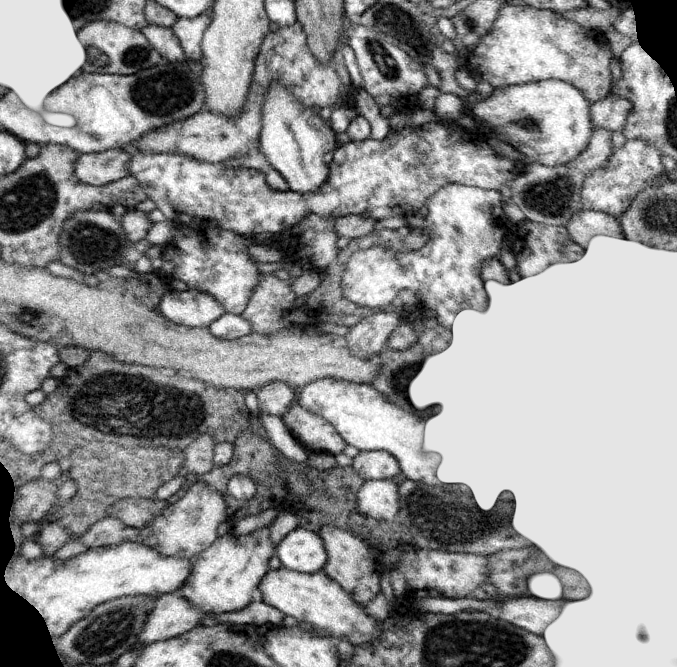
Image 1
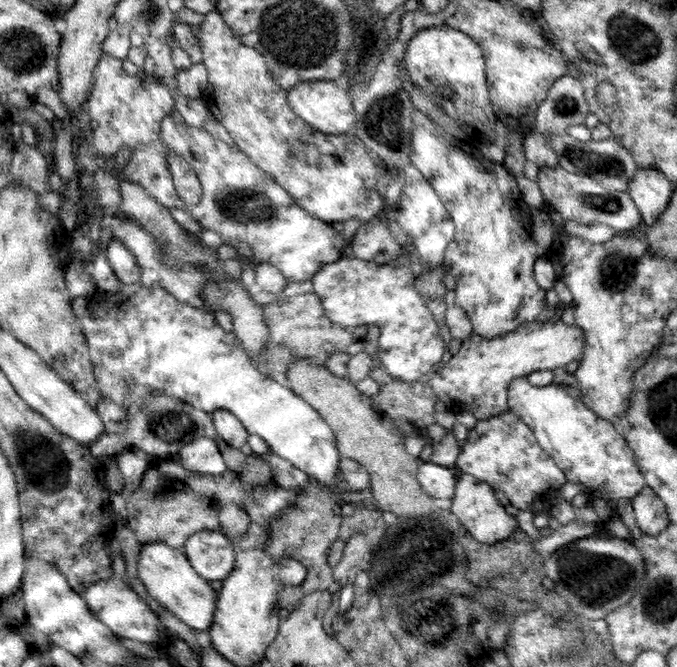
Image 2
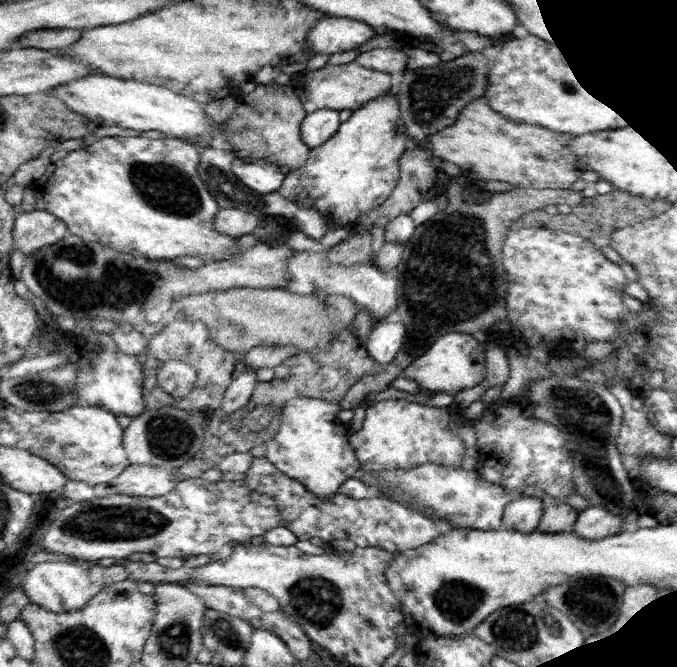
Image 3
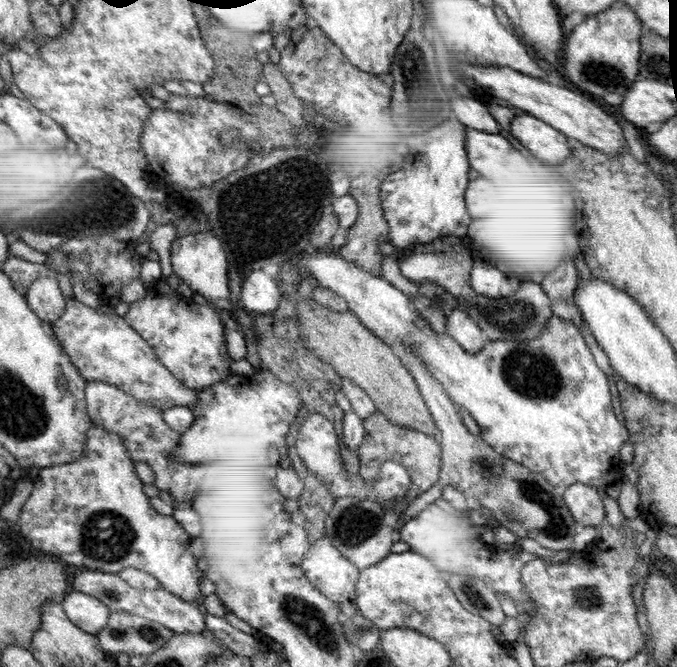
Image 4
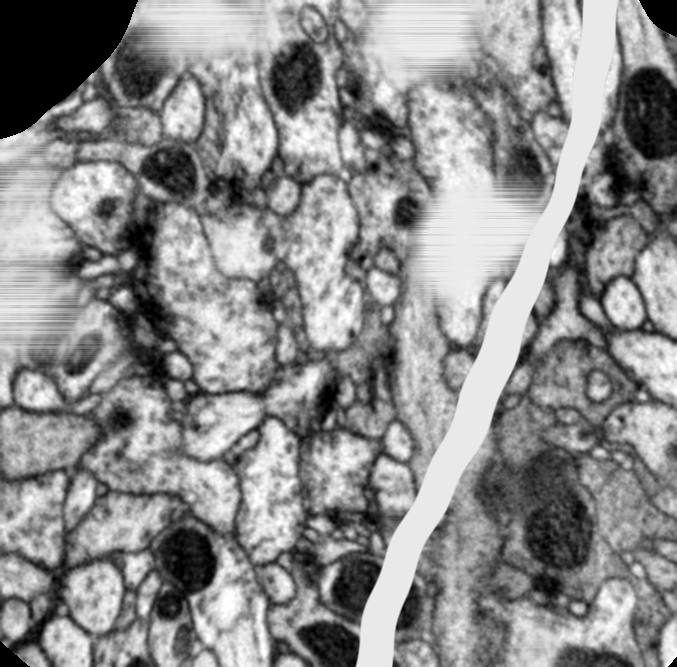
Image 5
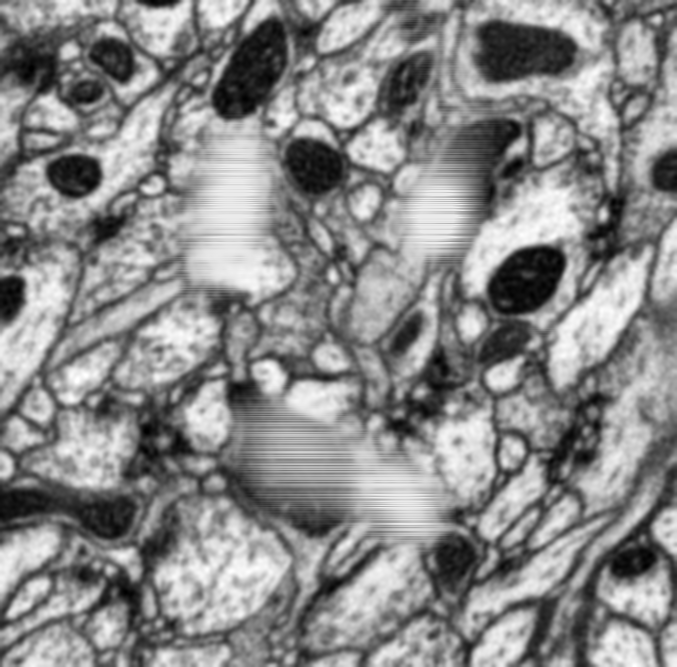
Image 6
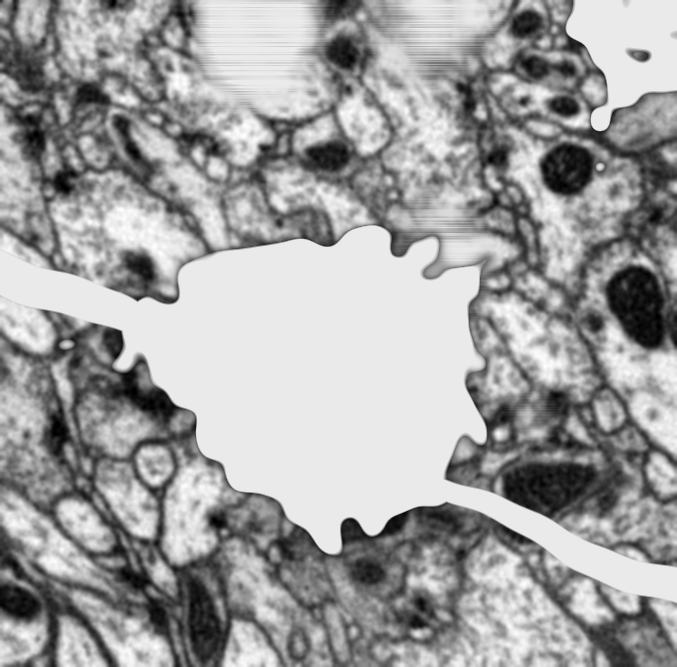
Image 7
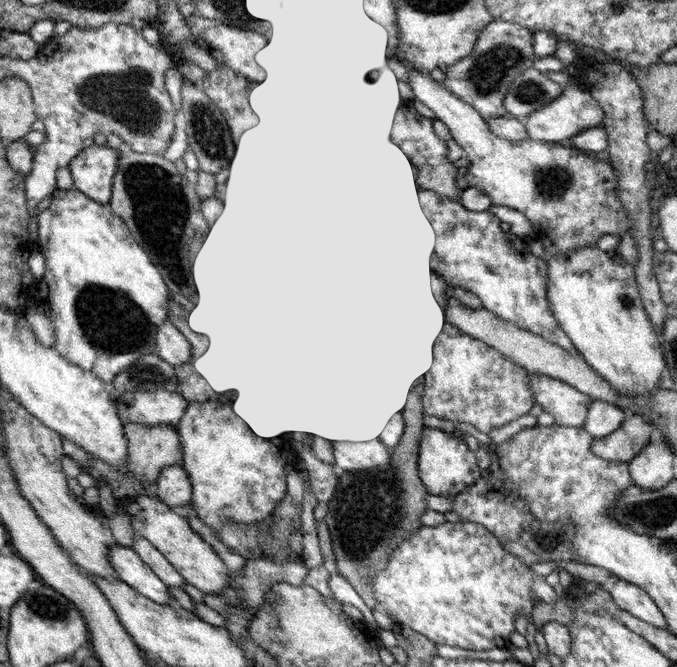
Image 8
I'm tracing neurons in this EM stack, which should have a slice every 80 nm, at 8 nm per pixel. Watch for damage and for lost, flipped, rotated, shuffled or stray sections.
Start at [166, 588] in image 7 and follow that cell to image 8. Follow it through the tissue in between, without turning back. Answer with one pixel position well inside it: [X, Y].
[154, 559]

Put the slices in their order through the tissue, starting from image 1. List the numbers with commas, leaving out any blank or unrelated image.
1, 5, 2, 7, 4, 3, 6, 8

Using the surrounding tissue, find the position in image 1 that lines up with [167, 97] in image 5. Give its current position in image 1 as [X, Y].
[619, 225]

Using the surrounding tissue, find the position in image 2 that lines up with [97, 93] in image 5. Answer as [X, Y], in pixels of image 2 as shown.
[347, 5]

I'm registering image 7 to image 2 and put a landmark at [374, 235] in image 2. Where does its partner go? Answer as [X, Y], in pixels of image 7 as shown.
[309, 135]

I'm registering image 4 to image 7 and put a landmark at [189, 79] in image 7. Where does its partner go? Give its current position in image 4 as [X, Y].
[502, 583]

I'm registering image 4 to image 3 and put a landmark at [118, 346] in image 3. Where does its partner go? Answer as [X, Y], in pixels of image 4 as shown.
[451, 509]

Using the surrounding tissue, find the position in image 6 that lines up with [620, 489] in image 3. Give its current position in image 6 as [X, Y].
[25, 510]

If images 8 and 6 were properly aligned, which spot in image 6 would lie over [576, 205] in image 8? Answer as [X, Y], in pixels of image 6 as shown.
[50, 197]

